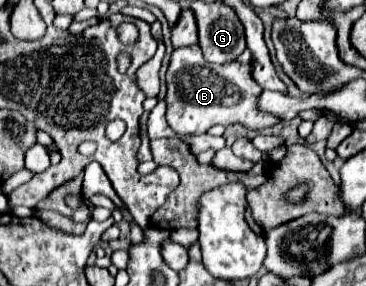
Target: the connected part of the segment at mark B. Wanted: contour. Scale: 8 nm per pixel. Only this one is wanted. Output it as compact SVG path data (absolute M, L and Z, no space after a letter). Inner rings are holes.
M198 44L176 48L170 58L170 66L166 72L166 102L168 112L166 120L170 128L184 136L184 134L204 134L210 126L232 126L242 124L246 130L262 130L278 124L280 120L274 114L264 114L256 110L256 98L260 96L262 88L252 78L250 64L240 64L232 60L228 64L210 64L204 60L202 50Z

